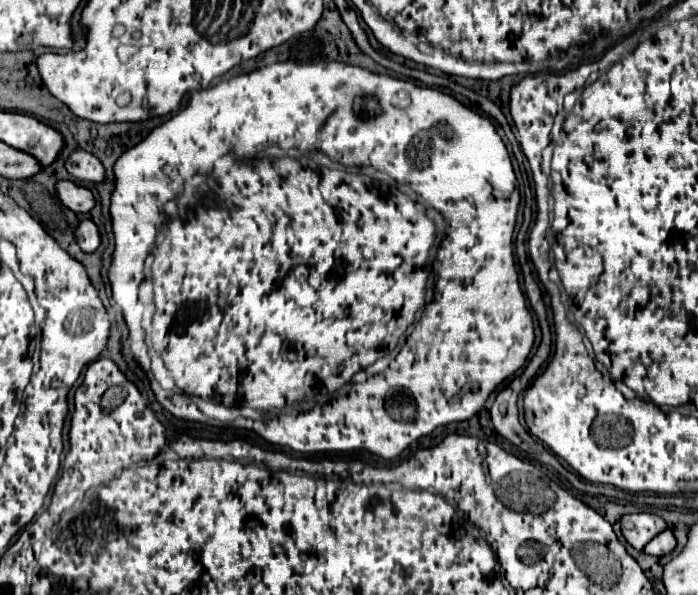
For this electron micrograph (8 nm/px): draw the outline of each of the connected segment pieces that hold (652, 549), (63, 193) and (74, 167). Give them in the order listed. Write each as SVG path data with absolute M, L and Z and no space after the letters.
M664 530L660 532L660 536L656 536L654 540L650 540L644 548L646 554L652 554L652 556L666 556L670 554L672 550L676 548L676 538L670 530Z
M64 180L64 182L58 182L56 184L56 192L58 192L58 198L62 200L62 204L74 212L90 212L94 208L94 196L88 188L84 186L78 186L70 180Z
M84 150L72 152L72 156L66 160L66 170L80 180L90 180L90 182L104 182L104 166L102 162Z

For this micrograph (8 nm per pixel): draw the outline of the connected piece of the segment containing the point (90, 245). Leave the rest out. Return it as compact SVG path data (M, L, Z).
M82 220L76 228L76 240L84 252L94 252L100 246L100 232L96 224L92 220Z

